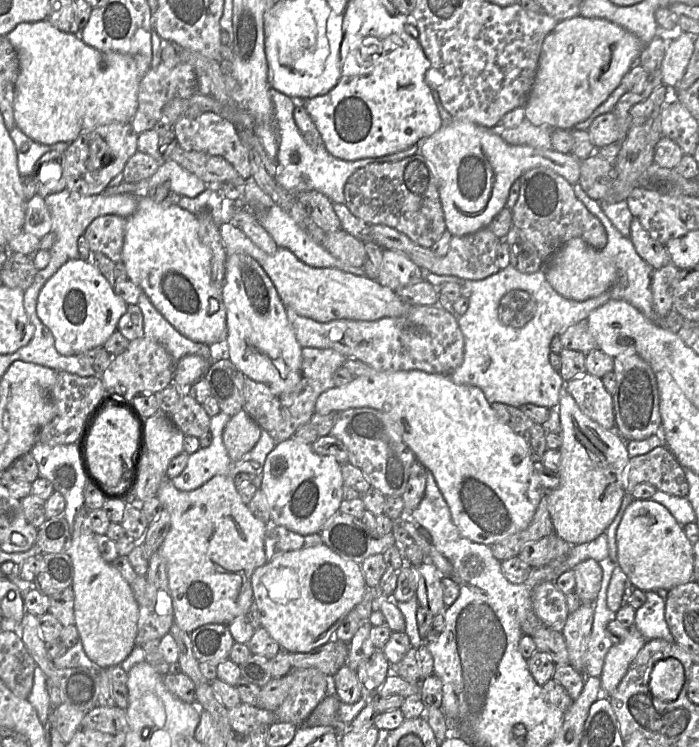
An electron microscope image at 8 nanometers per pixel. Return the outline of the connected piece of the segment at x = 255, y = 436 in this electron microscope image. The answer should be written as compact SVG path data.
M244 410L231 416L224 427L223 443L231 461L236 462L257 444L262 428Z

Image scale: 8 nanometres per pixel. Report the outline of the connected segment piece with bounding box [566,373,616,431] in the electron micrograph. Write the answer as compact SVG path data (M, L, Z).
M584 373L567 381L566 388L586 416L604 429L616 431L614 428L615 419L612 406L612 394L605 389L601 378Z

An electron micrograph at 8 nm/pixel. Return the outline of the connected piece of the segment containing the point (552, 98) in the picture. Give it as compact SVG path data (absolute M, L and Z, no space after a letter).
M578 15L558 22L541 45L533 83L524 104L525 119L535 126L572 130L607 100L625 74L638 63L643 47L634 34L605 19Z

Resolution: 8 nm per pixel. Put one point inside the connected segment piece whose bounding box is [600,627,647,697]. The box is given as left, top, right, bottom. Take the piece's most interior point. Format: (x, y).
(620, 656)

